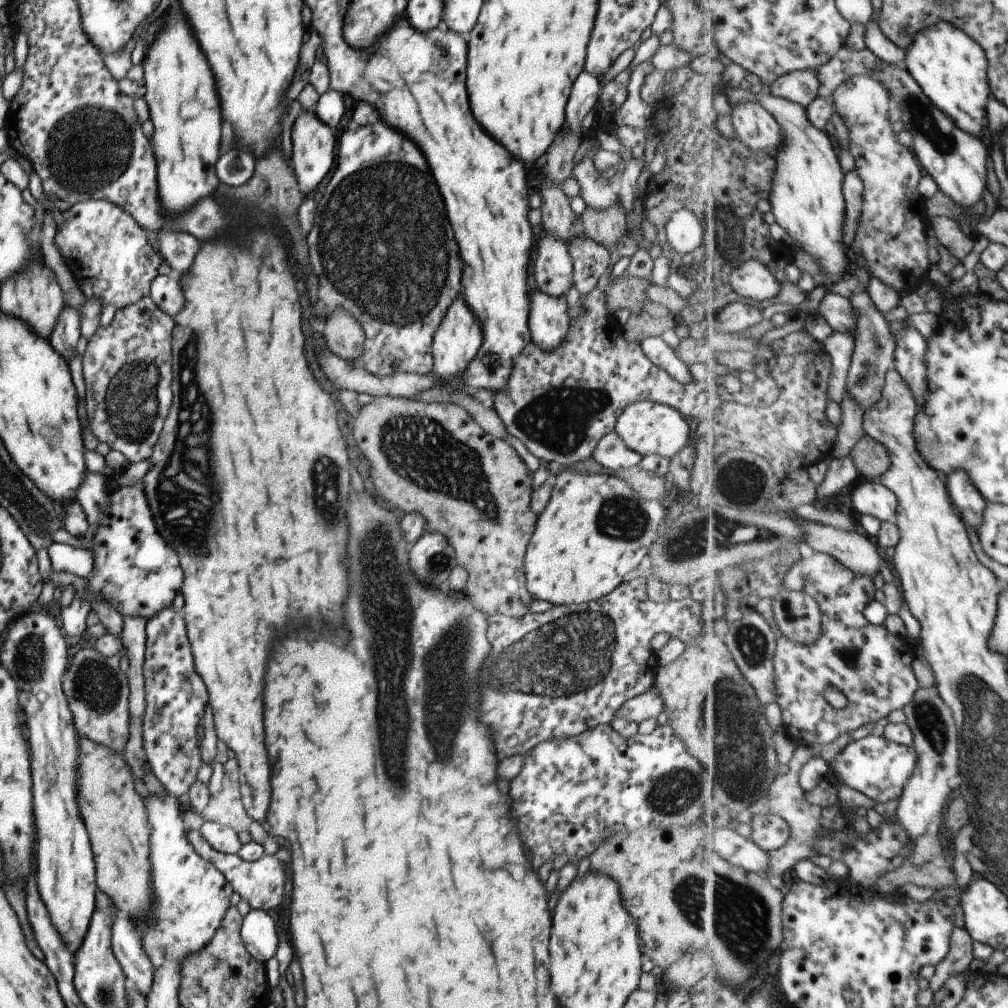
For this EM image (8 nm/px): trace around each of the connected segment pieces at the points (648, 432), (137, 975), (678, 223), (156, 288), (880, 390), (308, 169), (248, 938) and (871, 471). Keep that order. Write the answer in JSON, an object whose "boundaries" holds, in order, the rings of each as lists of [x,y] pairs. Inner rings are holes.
{"boundaries":[[[[650,400],[629,404],[622,409],[615,422],[615,431],[628,448],[638,452],[642,457],[658,455],[669,459],[679,453],[684,453],[686,444],[691,438],[692,427],[693,422],[674,408]]],[[[119,913],[112,924],[111,942],[112,952],[129,984],[142,995],[148,995],[153,984],[154,966],[142,948],[140,934],[133,922]]],[[[677,210],[666,224],[667,248],[684,256],[701,247],[703,236],[700,220],[690,210]]],[[[158,275],[152,282],[149,296],[154,304],[160,310],[164,310],[170,318],[174,318],[178,312],[182,312],[184,300],[186,300],[179,278],[173,275]]],[[[868,290],[855,294],[852,302],[858,310],[858,338],[849,375],[848,391],[852,394],[852,398],[864,408],[864,412],[868,412],[870,408],[874,408],[876,404],[882,402],[888,382],[888,374],[896,369],[898,338],[896,338],[887,316],[878,309]]],[[[302,112],[292,126],[292,166],[298,176],[298,186],[306,194],[313,196],[324,178],[330,174],[336,157],[335,132],[320,122],[315,112]]],[[[252,909],[243,917],[241,940],[250,956],[266,963],[276,955],[280,940],[276,922],[266,910]]],[[[867,435],[857,445],[851,456],[858,461],[858,469],[866,478],[880,480],[892,469],[892,456],[881,441]]]]}

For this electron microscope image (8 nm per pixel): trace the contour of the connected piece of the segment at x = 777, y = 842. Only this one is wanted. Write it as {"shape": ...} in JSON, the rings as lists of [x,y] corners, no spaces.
{"shape":[[[760,814],[750,824],[753,828],[751,838],[766,851],[777,850],[792,838],[792,826],[778,814]]]}

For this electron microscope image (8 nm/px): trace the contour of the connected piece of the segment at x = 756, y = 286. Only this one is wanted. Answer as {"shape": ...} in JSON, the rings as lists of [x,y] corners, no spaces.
{"shape":[[[758,258],[748,260],[742,268],[732,273],[731,282],[742,297],[757,301],[776,299],[784,288],[784,282],[770,272],[768,263]]]}

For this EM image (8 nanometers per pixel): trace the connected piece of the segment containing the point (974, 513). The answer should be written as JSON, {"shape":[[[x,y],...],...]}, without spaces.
{"shape":[[[956,470],[947,477],[949,492],[953,502],[962,514],[964,521],[970,528],[977,529],[986,522],[986,496],[978,490],[966,470]]]}

